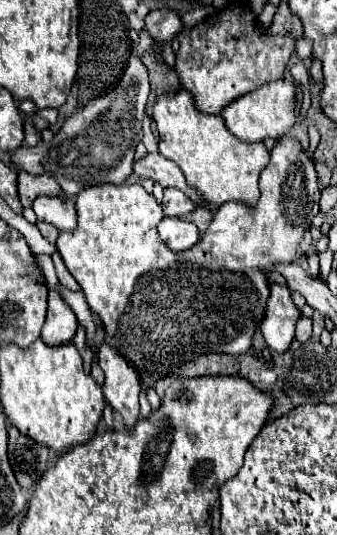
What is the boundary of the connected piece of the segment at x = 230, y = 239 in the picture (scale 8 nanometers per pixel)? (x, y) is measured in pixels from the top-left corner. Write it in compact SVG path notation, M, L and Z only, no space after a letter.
M282 137L270 155L270 163L260 173L262 197L256 209L242 207L240 203L222 205L200 239L200 249L186 249L182 255L166 249L162 243L156 229L164 217L162 205L138 183L94 185L76 195L78 227L74 233L60 233L56 247L68 271L82 287L90 311L98 315L106 333L104 341L130 361L138 371L144 391L152 389L158 379L170 375L178 363L190 363L190 359L196 359L202 351L222 351L226 355L246 353L266 315L266 299L272 283L266 271L278 263L298 263L300 257L314 251L310 225L318 215L320 199L314 163L306 159L300 143L292 137Z

